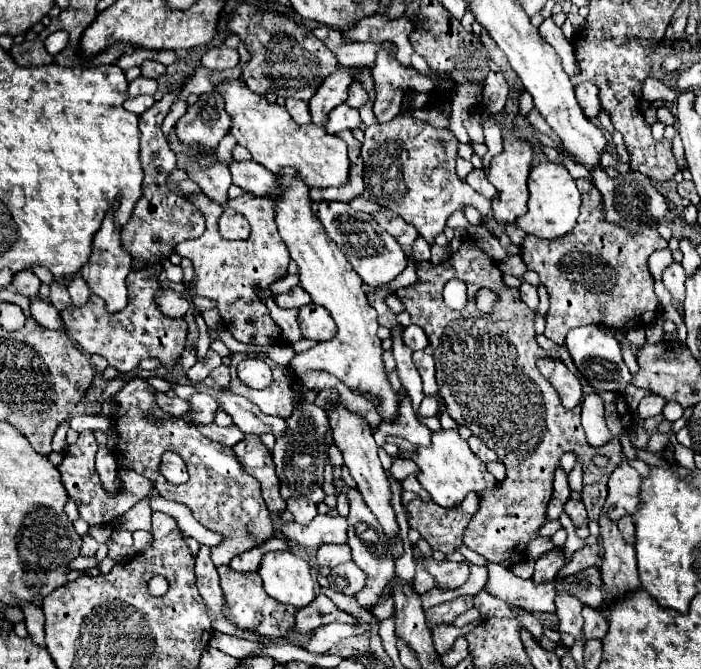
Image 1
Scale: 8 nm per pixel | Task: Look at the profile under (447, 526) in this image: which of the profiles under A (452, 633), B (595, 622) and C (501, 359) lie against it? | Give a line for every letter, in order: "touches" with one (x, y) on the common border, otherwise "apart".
A: apart
B: apart
C: touches (470, 519)

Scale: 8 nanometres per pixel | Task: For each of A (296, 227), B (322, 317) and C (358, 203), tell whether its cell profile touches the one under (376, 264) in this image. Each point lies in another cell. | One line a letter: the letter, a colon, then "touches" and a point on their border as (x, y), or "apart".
A: touches (336, 244)
B: apart
C: touches (358, 210)

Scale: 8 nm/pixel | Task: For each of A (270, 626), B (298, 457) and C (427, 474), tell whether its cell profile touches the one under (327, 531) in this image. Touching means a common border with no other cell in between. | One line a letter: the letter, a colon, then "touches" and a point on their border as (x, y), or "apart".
A: apart
B: touches (307, 522)
C: apart

